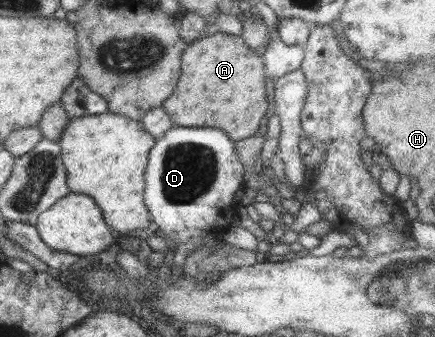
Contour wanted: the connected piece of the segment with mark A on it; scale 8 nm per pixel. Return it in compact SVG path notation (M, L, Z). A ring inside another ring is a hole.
M206 33L192 41L190 47L182 53L182 75L176 83L176 89L172 95L162 103L162 109L168 113L174 125L208 125L222 129L228 139L233 142L240 141L256 133L260 119L264 117L268 102L266 102L266 90L264 89L263 59L260 59L256 52L242 41L241 37L226 33ZM202 101L206 101L206 123L198 123L202 117Z

